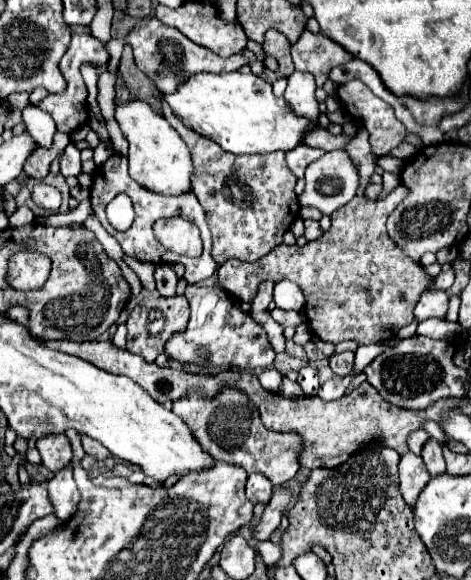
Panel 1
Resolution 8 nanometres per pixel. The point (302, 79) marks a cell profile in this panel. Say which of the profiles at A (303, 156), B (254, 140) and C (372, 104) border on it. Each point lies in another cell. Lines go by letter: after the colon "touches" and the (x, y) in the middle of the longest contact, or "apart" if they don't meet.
A: apart
B: touches (295, 111)
C: apart

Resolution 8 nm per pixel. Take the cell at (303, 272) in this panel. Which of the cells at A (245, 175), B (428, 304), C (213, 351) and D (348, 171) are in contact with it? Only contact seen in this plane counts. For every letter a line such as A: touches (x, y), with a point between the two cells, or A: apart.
A: touches (250, 261)
B: touches (417, 302)
C: touches (231, 293)
D: touches (344, 203)

